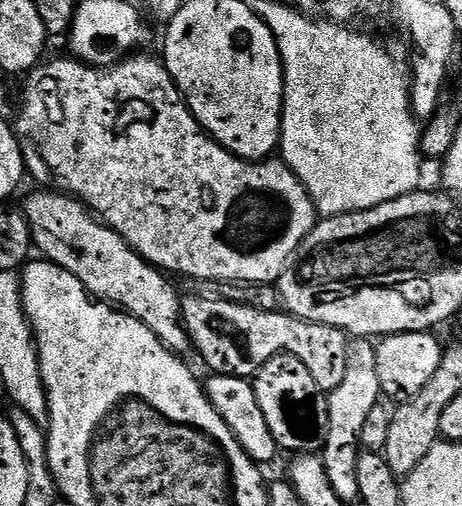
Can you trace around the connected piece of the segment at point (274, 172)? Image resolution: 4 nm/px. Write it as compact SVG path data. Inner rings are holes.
M147 53L132 54L106 69L92 67L90 63L74 57L51 60L48 58L40 62L26 80L27 92L23 95L23 112L19 115L19 127L17 123L18 134L26 137L30 131L35 131L35 143L39 146L39 155L43 158L44 165L51 170L52 177L60 183L56 184L66 194L74 195L84 207L94 212L117 234L122 235L124 241L152 267L158 267L167 273L176 271L179 275L192 275L195 281L214 279L224 283L274 284L283 276L284 271L288 270L305 237L314 229L317 222L315 202L311 200L311 195L305 189L303 182L278 158L268 157L262 161L238 159L236 155L226 151L218 141L212 139L184 103L183 96L180 95L175 82L171 80L166 66L156 56L155 60L153 56L143 54Z

